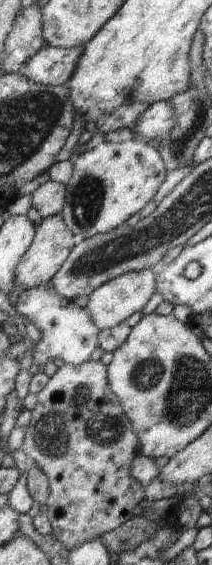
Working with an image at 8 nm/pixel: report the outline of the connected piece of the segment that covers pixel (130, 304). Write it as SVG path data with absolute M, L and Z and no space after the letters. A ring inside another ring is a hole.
M144 267L139 271L124 273L95 288L88 295L87 305L84 308L95 330L109 329L124 322L133 312L141 311L154 294L154 276L155 269Z

